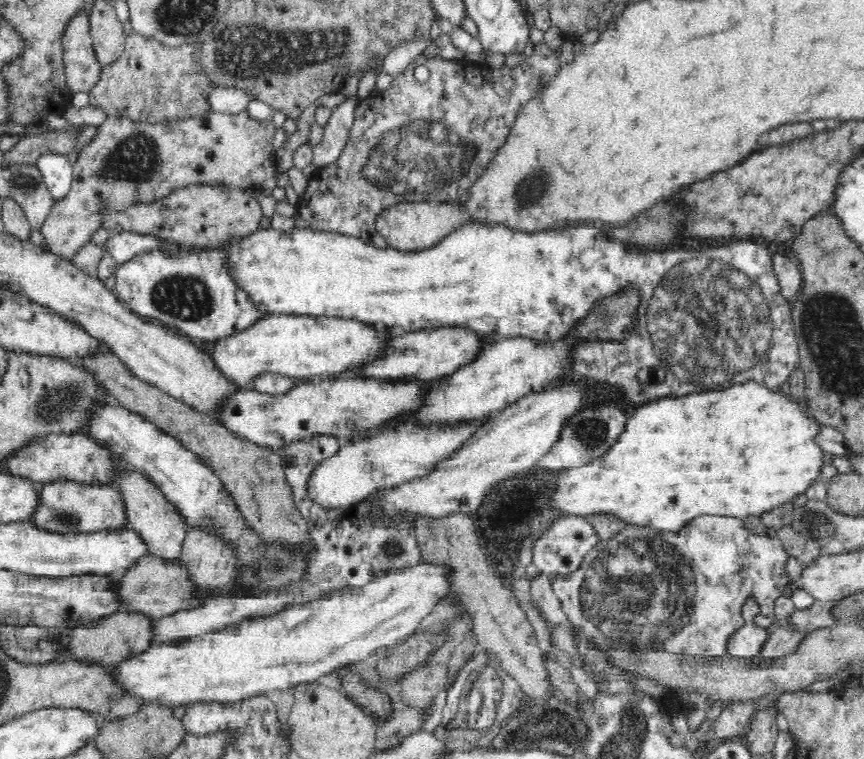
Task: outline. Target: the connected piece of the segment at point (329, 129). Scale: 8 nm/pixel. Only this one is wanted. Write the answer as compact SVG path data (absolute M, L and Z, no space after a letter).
M358 96L348 97L333 108L330 120L324 128L322 142L318 146L312 146L313 164L318 170L336 163L342 154L349 140L359 100Z

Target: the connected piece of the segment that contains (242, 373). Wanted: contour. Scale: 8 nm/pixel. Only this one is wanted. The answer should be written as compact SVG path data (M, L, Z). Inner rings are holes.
M266 314L243 331L214 341L210 360L230 384L252 385L264 372L312 381L340 377L344 372L373 359L391 336L356 320L312 315Z

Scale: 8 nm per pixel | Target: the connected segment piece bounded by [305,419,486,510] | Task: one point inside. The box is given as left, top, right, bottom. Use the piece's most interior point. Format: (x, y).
(380, 460)

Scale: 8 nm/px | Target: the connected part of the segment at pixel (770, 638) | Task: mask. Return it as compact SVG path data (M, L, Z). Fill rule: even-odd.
M787 627L774 629L766 637L761 651L757 656L752 657L752 661L769 661L791 653L805 634L806 632L798 632Z

